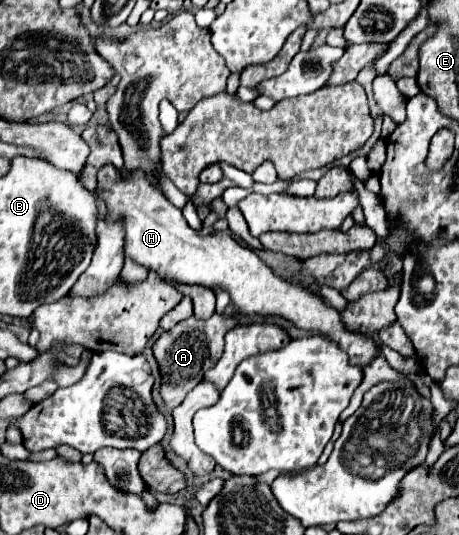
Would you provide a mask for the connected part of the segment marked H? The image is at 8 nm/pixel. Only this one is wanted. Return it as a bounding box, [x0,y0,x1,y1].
[96,166,376,368]

